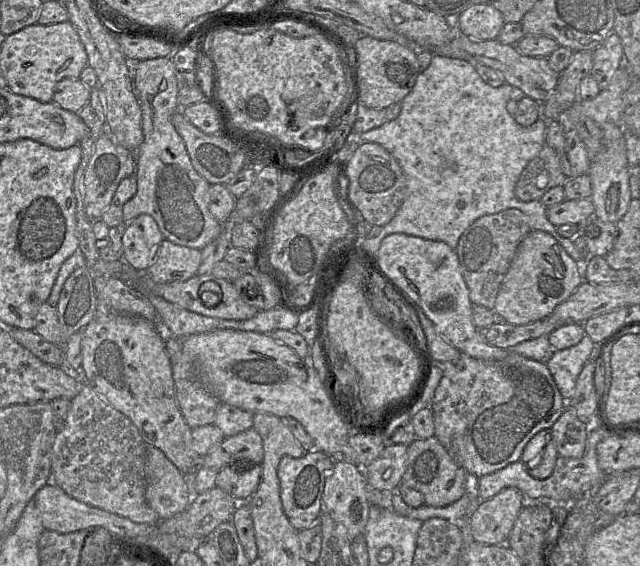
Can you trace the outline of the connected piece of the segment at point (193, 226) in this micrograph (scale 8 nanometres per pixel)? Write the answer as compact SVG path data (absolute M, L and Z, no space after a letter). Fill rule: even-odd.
M169 57L131 62L132 82L142 115L144 140L135 152L135 194L122 206L123 223L141 214L154 218L165 239L202 250L221 233L221 222L209 212L209 186L194 169L185 143L172 124L172 115L180 110L175 68Z

